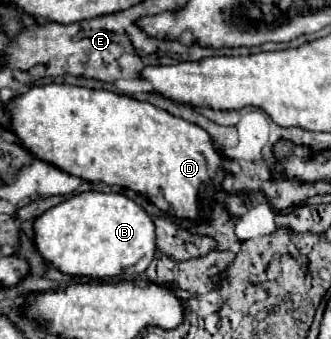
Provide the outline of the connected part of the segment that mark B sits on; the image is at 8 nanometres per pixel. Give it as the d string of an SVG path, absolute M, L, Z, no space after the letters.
M85 191L47 209L33 221L33 243L39 255L71 277L141 275L155 255L155 227L135 201L121 193Z

